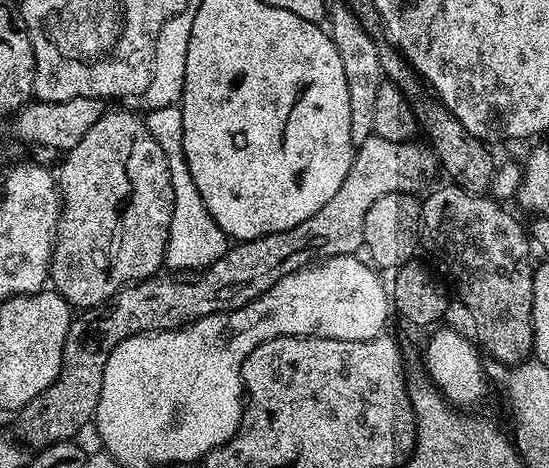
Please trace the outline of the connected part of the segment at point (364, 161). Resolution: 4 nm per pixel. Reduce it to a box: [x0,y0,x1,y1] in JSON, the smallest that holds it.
[17,136,428,448]

